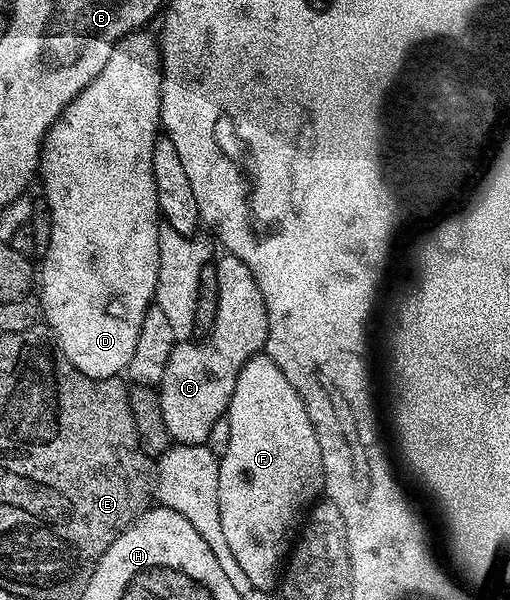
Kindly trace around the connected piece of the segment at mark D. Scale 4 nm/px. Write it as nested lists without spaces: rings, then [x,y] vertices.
[[[149,30],[134,31],[125,35],[112,49],[112,57],[108,57],[108,65],[100,69],[100,77],[88,84],[80,94],[62,110],[60,117],[48,129],[42,142],[42,155],[38,159],[38,175],[42,179],[44,201],[50,207],[52,229],[50,230],[50,244],[44,248],[46,260],[40,263],[40,287],[42,283],[41,318],[45,326],[58,341],[58,347],[90,379],[113,379],[125,372],[127,365],[136,353],[136,337],[140,337],[140,321],[144,321],[147,307],[154,303],[154,290],[160,273],[160,237],[158,229],[160,216],[158,214],[158,194],[156,181],[152,173],[152,153],[156,136],[160,131],[162,121],[162,52],[157,38],[149,35]]]

